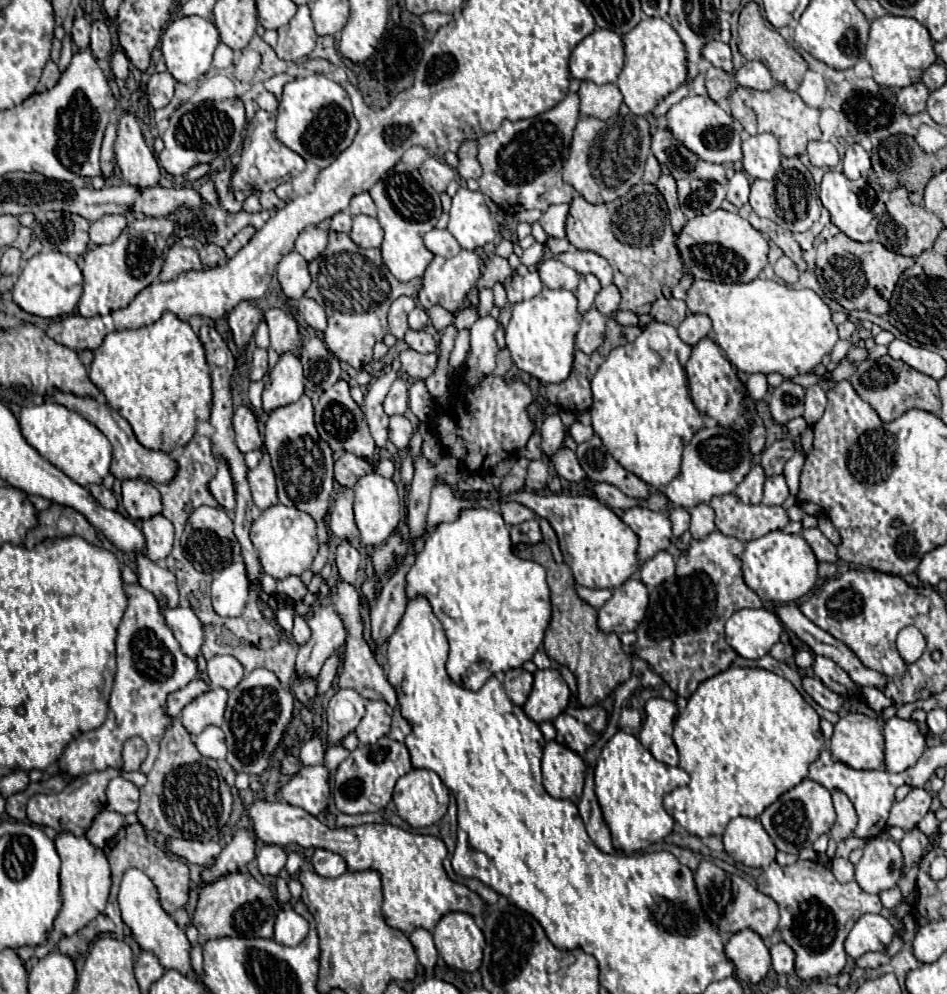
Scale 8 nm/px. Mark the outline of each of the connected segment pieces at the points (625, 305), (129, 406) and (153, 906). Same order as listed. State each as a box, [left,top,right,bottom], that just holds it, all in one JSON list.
[[566,183,684,315],[90,311,212,453],[118,869,192,975]]

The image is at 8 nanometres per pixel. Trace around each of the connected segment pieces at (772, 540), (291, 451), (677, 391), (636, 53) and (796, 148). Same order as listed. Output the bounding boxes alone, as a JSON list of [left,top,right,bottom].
[[742,531,818,603],[264,395,334,543],[592,321,704,489],[616,17,686,115],[728,83,822,157]]

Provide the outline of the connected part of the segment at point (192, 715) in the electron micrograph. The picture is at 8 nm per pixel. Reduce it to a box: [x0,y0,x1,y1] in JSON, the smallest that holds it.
[182,689,228,735]

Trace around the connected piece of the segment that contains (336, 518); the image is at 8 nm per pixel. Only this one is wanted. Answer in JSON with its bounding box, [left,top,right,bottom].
[328,491,358,541]

